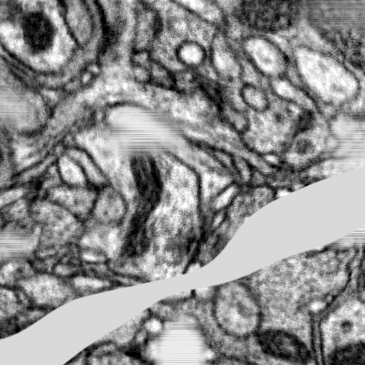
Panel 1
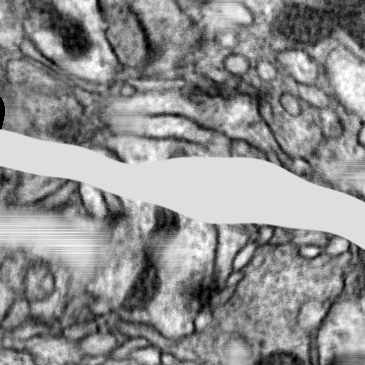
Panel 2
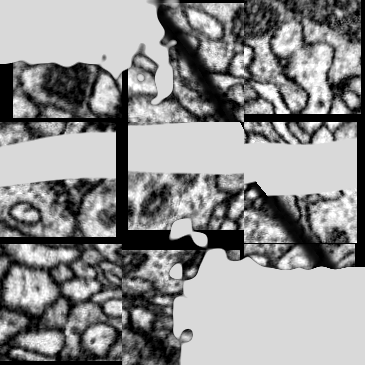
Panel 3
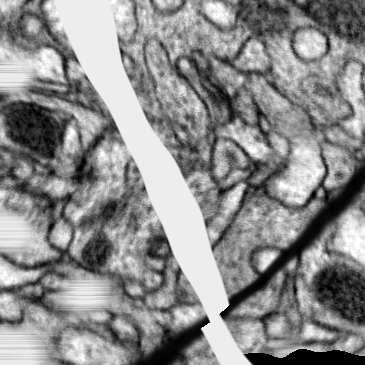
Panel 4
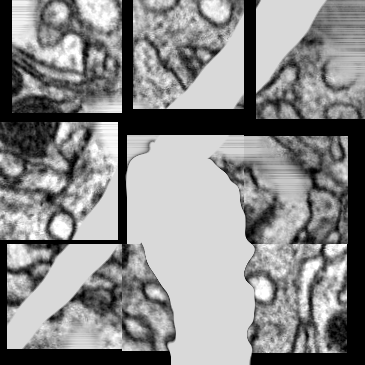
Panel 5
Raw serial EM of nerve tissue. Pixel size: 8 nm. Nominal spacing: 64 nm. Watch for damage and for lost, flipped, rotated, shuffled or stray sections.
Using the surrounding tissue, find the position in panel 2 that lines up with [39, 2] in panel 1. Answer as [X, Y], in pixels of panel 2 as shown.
[80, 13]

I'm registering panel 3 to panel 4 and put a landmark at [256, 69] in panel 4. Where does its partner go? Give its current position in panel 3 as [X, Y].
[242, 75]

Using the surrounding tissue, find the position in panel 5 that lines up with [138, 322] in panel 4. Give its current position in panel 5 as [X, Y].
[154, 324]

